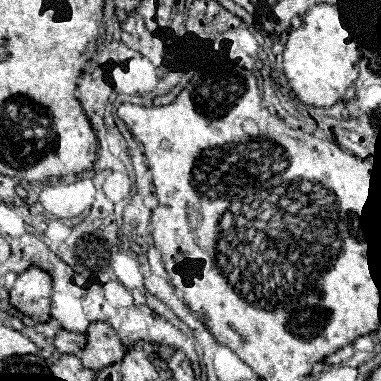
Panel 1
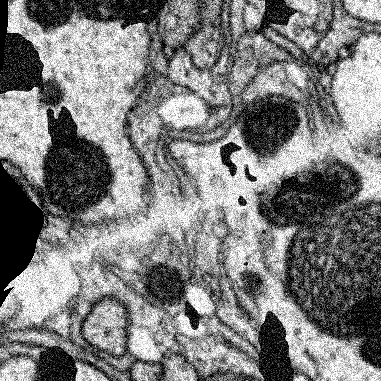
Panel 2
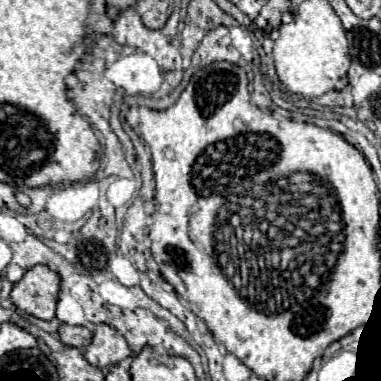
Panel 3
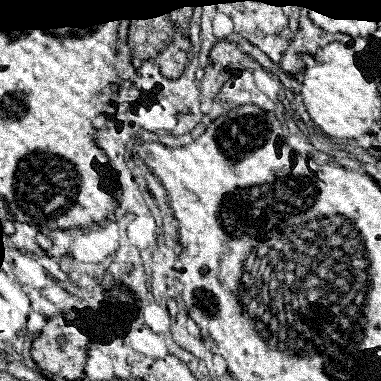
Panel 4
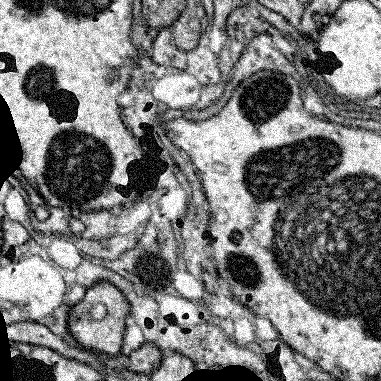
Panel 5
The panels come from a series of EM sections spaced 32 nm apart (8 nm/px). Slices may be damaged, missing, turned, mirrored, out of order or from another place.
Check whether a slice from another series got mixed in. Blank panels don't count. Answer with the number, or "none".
none

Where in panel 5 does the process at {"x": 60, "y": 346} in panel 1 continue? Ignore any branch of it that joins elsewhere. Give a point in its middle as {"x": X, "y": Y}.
{"x": 147, "y": 358}

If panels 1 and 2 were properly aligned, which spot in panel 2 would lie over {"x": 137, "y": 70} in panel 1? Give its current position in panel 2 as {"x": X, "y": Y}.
{"x": 186, "y": 106}

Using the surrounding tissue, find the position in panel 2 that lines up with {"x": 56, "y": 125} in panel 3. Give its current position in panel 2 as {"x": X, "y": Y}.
{"x": 116, "y": 161}

